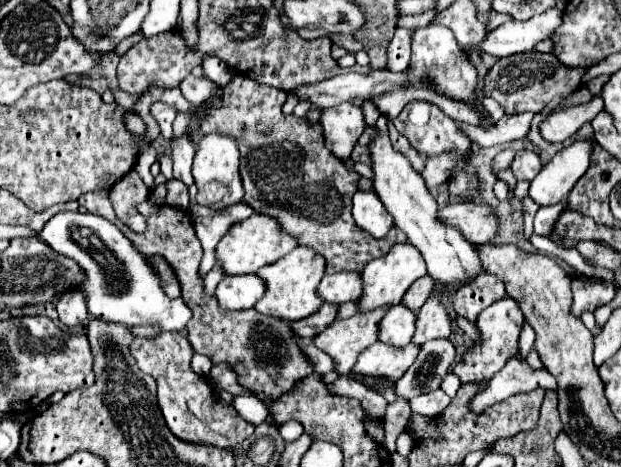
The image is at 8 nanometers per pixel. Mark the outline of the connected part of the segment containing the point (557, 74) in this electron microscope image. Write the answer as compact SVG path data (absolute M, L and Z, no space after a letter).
M523 52L501 58L493 64L493 68L485 74L483 92L497 100L505 114L519 114L519 112L541 112L543 106L555 96L569 96L581 86L581 76L585 68L571 68L567 70L555 54L541 54L541 52Z

